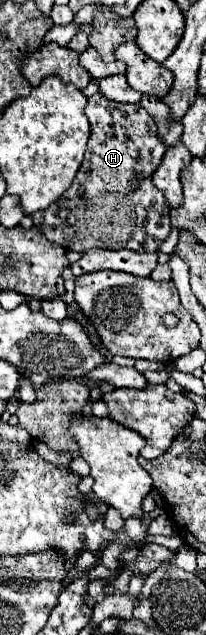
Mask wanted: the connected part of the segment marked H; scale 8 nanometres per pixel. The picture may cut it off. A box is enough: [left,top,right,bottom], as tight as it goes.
[33,93,171,253]

